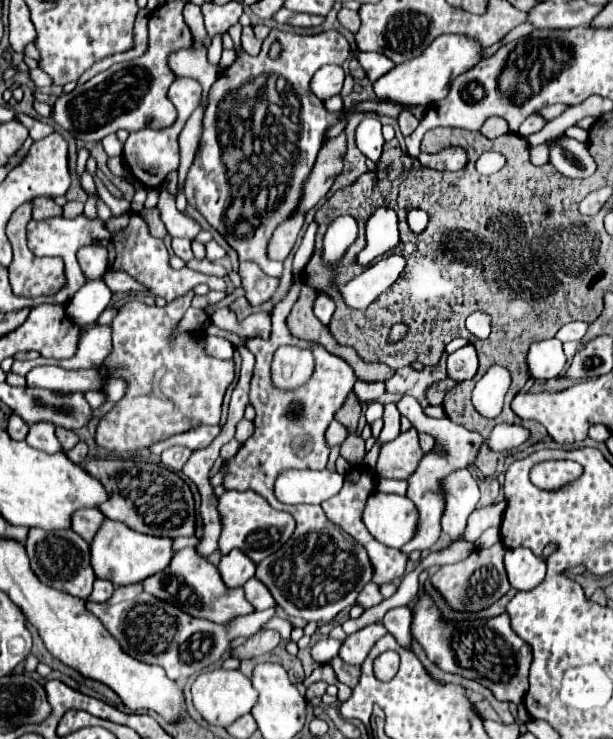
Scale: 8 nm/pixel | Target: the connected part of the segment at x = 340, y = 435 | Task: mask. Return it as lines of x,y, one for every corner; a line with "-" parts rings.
334,421
334,423
330,423
330,427
326,429
326,443
330,445
330,447
334,447
334,445
340,445
344,439
346,439
346,427
342,427
338,421

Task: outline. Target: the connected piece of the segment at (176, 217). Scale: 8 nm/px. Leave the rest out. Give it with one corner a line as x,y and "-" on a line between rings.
160,189
158,211
160,211
162,223
166,225
166,229
168,229
168,233
172,237
186,237
186,239
192,241
200,233
200,225
194,219
182,215
176,209
176,201
174,201
174,197
166,189

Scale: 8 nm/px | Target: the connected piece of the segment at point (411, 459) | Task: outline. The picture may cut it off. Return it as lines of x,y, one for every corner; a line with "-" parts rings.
408,429
394,441
382,443
376,473
384,479
408,479
416,471
422,455
424,453
418,445
418,431

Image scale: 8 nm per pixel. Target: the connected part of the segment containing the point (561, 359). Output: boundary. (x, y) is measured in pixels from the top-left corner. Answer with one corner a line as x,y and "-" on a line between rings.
546,339
546,341
530,345
526,363
528,363
530,377
536,381
558,377
566,363
562,343
558,343
558,339

